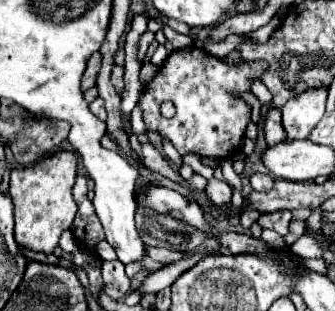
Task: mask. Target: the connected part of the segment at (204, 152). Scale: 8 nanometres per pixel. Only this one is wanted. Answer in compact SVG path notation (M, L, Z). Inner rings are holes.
M195 45L173 51L153 81L141 91L137 103L141 107L147 131L155 131L161 139L171 141L181 155L195 153L199 157L211 159L235 157L243 147L245 129L251 119L251 105L245 99L227 99L227 95L251 91L251 83L261 79L267 67L269 65L265 61L227 63L223 59L211 57L205 49ZM163 101L175 103L177 113L173 119L165 119L159 113Z

